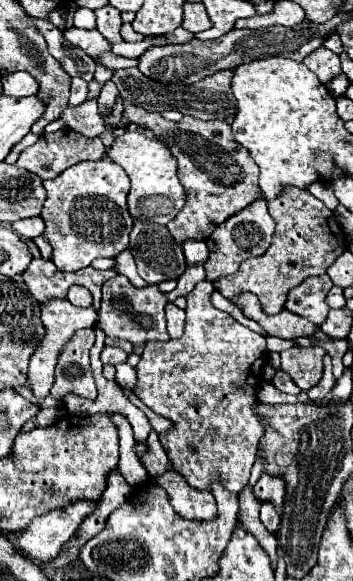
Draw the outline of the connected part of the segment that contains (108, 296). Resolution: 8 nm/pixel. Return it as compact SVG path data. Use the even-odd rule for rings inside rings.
M115 276L103 284L97 328L103 330L105 336L109 338L127 340L133 346L145 344L149 340L169 340L169 334L165 328L165 314L163 314L165 304L167 304L165 294L159 292L157 286L147 286L139 290L125 276Z

